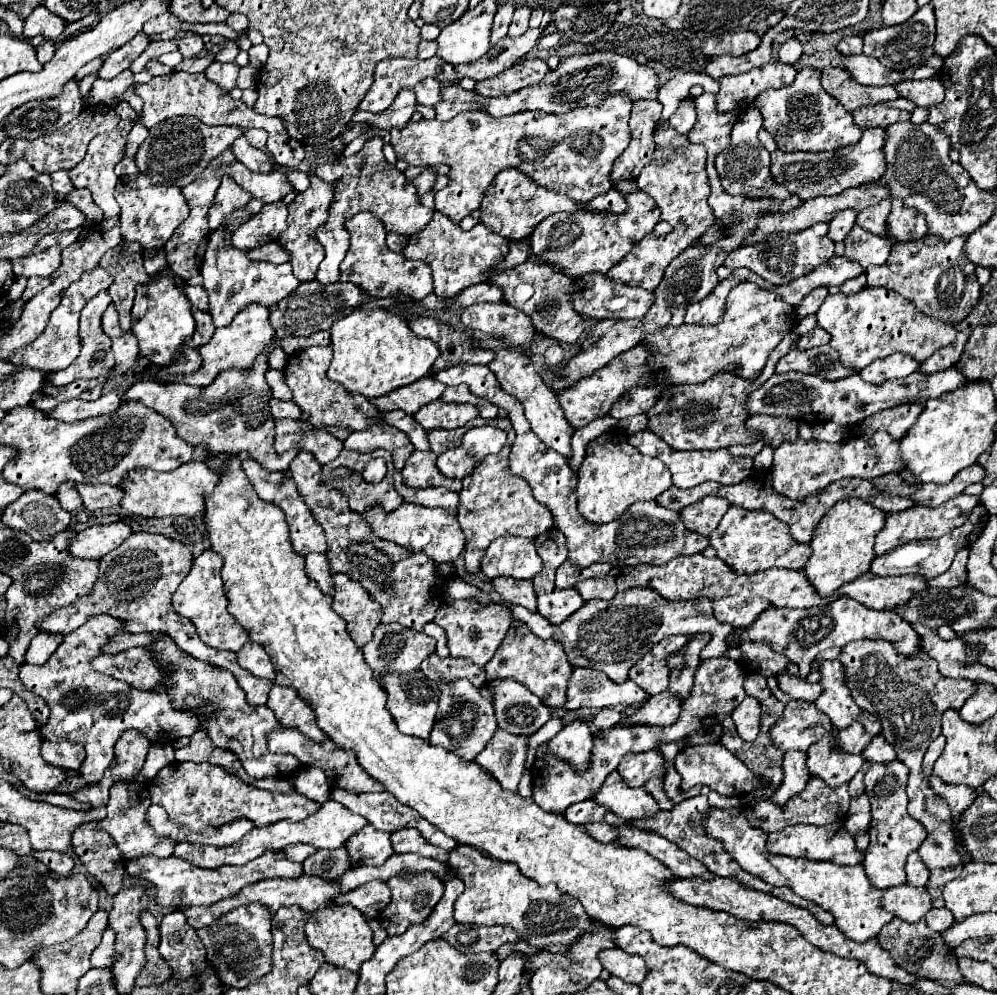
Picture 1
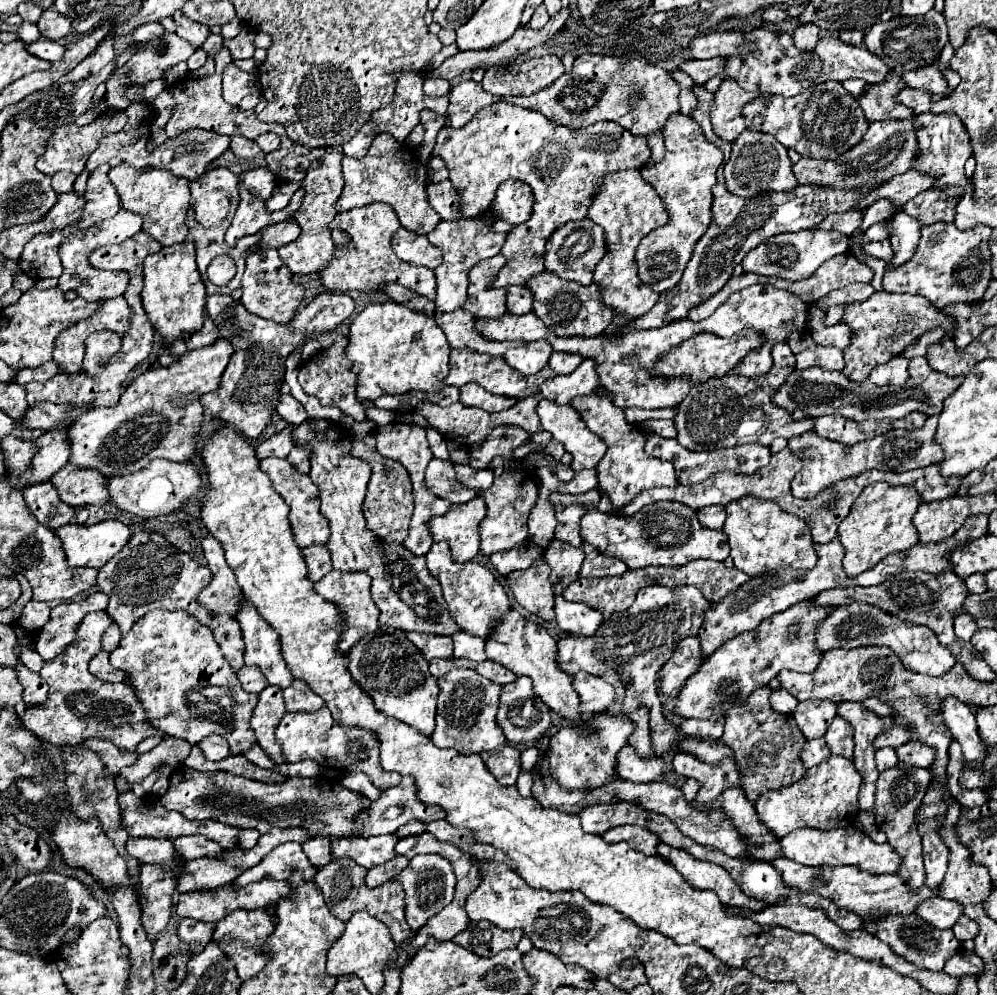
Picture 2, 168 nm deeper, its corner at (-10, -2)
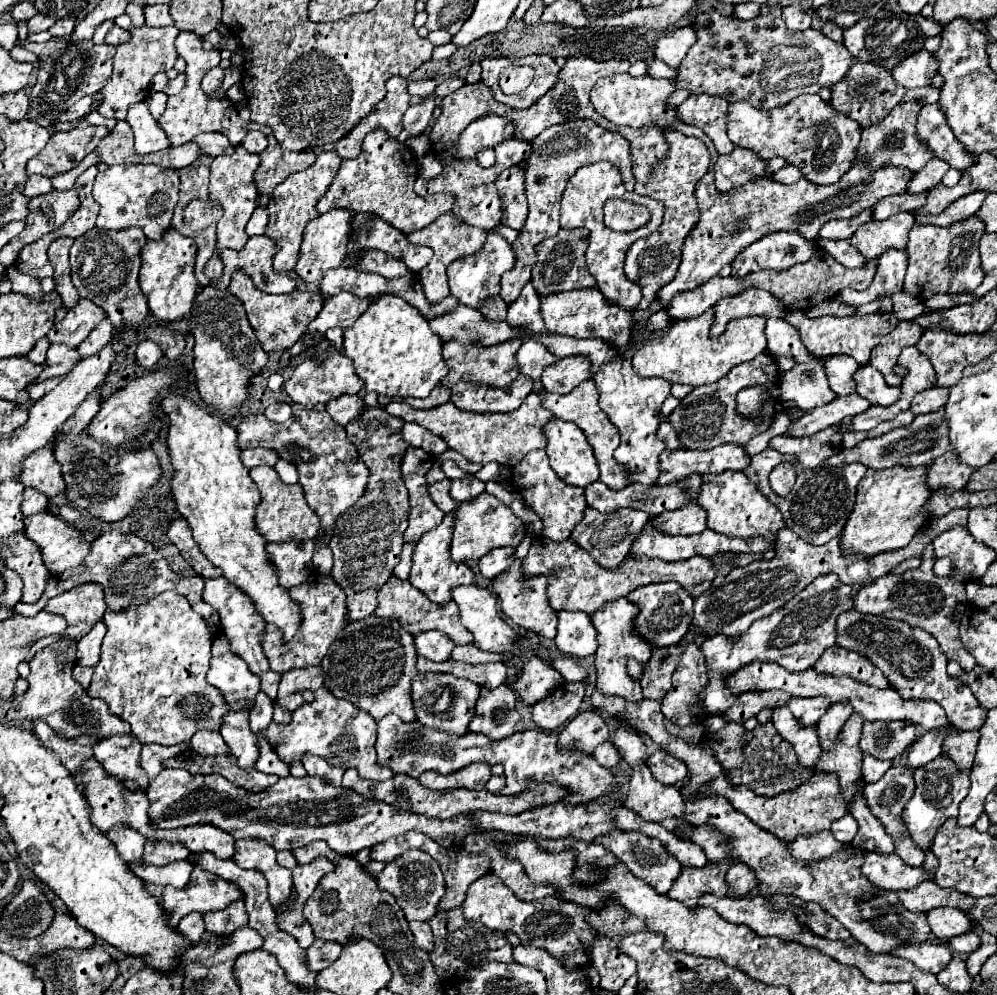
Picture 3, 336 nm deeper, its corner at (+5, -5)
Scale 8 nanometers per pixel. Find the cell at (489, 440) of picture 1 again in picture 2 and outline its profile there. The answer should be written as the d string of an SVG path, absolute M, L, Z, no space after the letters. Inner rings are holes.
M455 465L457 471L457 479L475 491L481 489L489 489L493 485L493 471L491 469L473 469L469 465Z

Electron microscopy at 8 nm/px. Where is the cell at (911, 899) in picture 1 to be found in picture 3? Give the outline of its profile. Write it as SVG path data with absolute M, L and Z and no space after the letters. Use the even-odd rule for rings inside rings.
M932 908L926 912L926 922L932 934L940 940L948 940L970 930L970 920L958 908Z

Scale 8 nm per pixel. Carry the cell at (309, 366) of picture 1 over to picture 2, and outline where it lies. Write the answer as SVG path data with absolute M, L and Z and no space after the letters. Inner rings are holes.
M337 335L337 339L333 341L333 345L329 349L319 351L317 355L313 355L299 371L299 383L303 387L303 391L307 395L319 397L321 405L335 405L339 407L345 415L353 417L355 421L363 421L365 419L365 407L357 401L355 397L355 389L357 389L357 377L355 373L351 373L351 363L347 361L345 355L345 345L347 345L347 335Z

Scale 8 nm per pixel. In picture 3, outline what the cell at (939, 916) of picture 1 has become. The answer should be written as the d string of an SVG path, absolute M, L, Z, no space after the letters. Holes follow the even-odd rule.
M964 932L962 936L954 936L948 940L948 948L958 954L970 954L980 946L980 938L974 932Z

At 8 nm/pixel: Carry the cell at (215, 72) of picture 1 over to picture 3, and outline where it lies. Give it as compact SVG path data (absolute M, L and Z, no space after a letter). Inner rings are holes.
M214 68L210 70L204 78L202 78L202 90L212 96L220 86L222 86L222 80L224 80L224 70L222 68Z

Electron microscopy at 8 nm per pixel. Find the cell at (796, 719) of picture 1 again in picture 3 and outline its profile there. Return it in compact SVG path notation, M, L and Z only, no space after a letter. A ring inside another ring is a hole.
M792 698L788 702L788 708L792 710L794 718L800 722L800 726L816 726L820 716L828 710L828 700L824 698Z

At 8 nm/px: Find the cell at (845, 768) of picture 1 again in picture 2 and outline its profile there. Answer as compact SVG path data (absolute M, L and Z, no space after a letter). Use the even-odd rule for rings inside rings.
M835 717L833 723L829 725L827 733L825 733L825 741L831 749L833 755L841 755L851 759L853 757L853 733L851 733L851 725L847 725L847 721L843 721L843 717Z

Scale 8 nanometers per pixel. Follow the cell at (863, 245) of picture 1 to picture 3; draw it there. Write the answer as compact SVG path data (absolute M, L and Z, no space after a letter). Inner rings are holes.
M900 212L882 222L866 222L854 232L850 242L866 258L876 258L888 248L904 248L914 222L912 212Z

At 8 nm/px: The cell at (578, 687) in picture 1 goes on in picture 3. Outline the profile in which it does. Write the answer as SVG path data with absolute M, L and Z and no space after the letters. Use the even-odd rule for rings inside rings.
M564 682L556 692L532 706L532 720L542 730L558 730L578 714L586 696L584 682Z

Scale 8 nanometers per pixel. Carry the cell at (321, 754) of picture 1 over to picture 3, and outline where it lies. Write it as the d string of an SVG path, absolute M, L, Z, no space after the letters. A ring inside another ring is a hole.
M326 688L316 690L312 702L304 702L296 712L292 712L292 720L288 724L272 722L266 728L266 738L286 764L314 754L322 756L332 766L340 766L344 770L354 768L358 770L360 778L374 782L384 782L394 776L388 766L378 766L376 762L376 720L368 716L368 712L356 708L352 702L332 696L332 692Z

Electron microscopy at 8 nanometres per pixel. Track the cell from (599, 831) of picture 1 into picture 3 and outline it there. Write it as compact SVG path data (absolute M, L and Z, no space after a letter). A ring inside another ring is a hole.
M612 830L606 836L600 836L594 840L596 844L602 844L606 850L610 850L616 858L620 858L622 862L626 862L628 868L632 868L632 872L636 872L636 876L640 876L642 880L648 880L648 884L652 884L652 888L656 888L656 892L666 894L674 880L680 874L680 864L676 862L676 858L668 852L664 852L664 846L650 836L644 836L640 832L622 832L622 830Z

